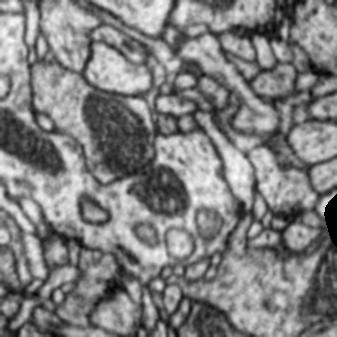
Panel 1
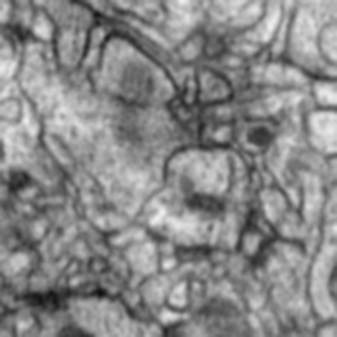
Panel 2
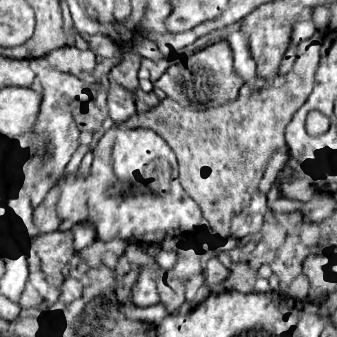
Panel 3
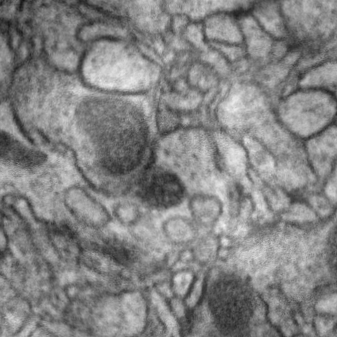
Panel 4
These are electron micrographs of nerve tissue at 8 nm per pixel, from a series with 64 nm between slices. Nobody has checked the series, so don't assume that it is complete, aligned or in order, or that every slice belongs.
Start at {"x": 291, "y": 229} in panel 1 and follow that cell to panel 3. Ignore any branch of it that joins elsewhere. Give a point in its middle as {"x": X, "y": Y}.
{"x": 43, "y": 217}

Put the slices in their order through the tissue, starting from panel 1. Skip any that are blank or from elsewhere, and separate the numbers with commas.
1, 4, 2, 3

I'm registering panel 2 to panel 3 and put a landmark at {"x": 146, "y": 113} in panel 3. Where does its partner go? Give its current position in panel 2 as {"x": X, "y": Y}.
{"x": 191, "y": 131}

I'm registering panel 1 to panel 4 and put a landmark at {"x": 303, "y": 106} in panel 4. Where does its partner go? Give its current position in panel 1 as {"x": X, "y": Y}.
{"x": 318, "y": 134}

